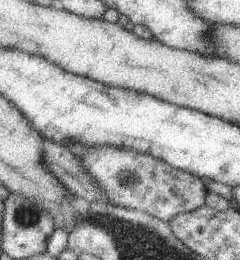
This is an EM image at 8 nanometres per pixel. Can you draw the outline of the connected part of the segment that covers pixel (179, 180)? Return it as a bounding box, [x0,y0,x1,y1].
[82,145,208,222]

